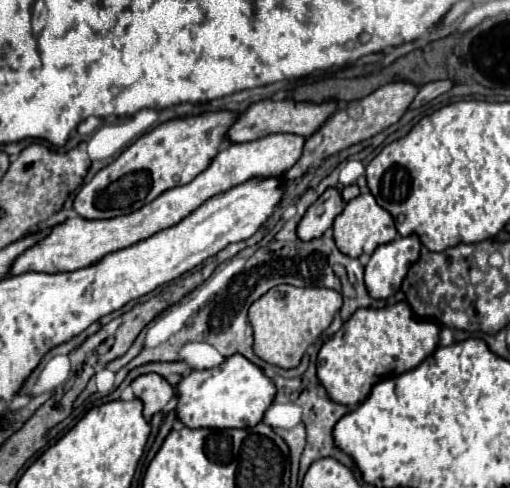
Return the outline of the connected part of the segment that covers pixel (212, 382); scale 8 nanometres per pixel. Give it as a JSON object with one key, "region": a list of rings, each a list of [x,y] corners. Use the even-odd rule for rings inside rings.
{"region":[[[242,354],[226,358],[210,370],[192,370],[176,384],[178,420],[188,428],[252,428],[272,404],[276,388],[264,372]]]}

